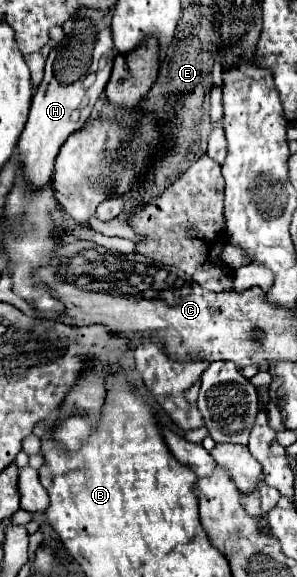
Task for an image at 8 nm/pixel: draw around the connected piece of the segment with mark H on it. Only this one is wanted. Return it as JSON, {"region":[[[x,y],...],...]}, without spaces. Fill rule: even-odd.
{"region":[[[101,23],[101,33],[103,35],[99,35],[99,39],[95,41],[95,47],[93,47],[93,53],[91,53],[91,63],[89,63],[87,71],[77,81],[61,83],[53,75],[53,69],[47,67],[45,77],[43,77],[41,85],[37,87],[37,93],[33,95],[33,103],[31,103],[31,109],[29,109],[29,119],[27,119],[25,129],[19,137],[19,155],[23,159],[23,171],[27,171],[27,179],[31,179],[31,183],[39,183],[39,187],[43,183],[51,181],[53,165],[55,165],[55,159],[57,159],[57,153],[59,153],[61,145],[67,141],[69,135],[73,135],[75,131],[81,131],[81,127],[85,127],[99,95],[103,93],[103,89],[109,81],[111,47],[113,47],[109,25]],[[103,55],[107,57],[107,63],[101,69]]]}

